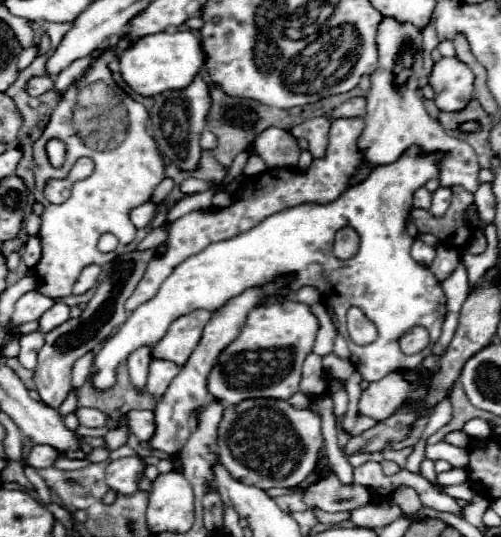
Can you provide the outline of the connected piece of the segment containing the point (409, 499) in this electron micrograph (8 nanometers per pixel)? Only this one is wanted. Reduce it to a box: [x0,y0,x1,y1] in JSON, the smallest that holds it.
[393,485,423,515]

